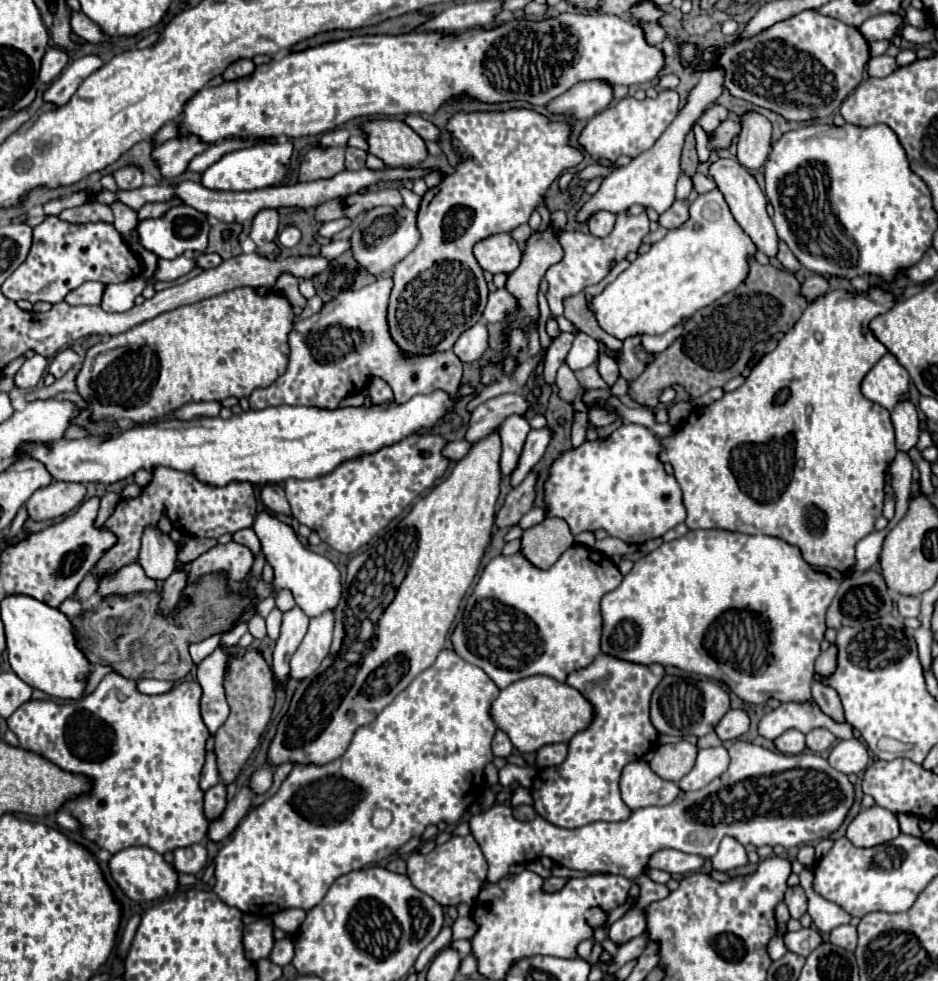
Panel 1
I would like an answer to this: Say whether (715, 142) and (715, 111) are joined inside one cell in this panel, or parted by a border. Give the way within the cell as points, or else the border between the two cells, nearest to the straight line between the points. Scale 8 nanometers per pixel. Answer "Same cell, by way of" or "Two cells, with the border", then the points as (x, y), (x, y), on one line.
Two cells, with the border (709, 136), (713, 135), (713, 131), (716, 131), (717, 127), (720, 126), (720, 124), (724, 122), (725, 119), (728, 119), (730, 114)

